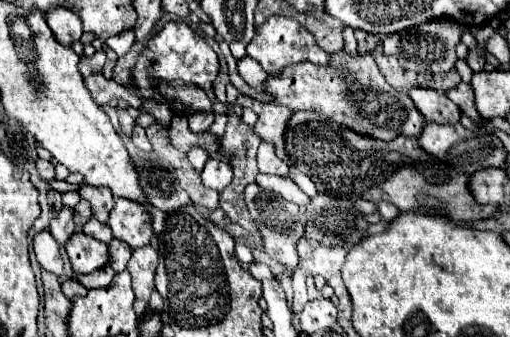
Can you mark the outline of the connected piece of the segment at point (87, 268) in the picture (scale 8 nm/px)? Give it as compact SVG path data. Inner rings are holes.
M75 233L67 243L65 251L71 259L71 267L75 273L93 273L101 267L105 267L109 255L107 245L99 243L97 239L91 239L83 233Z

